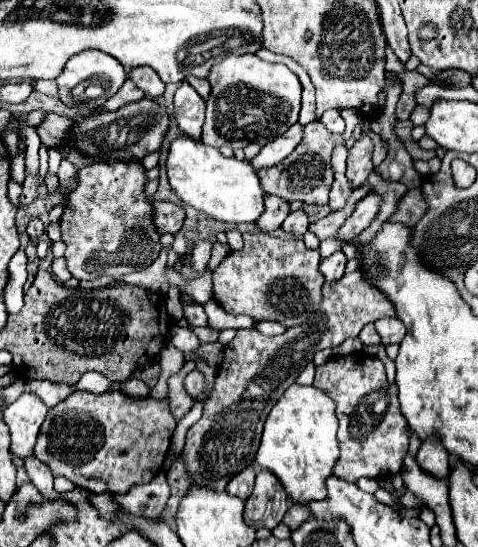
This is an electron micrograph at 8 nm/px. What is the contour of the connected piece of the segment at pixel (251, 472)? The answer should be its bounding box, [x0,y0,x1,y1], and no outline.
[227,468,255,500]

